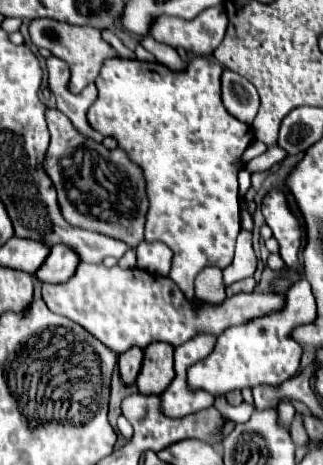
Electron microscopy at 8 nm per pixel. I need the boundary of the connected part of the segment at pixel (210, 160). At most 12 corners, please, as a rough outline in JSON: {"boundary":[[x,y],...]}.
{"boundary":[[109,58],[87,114],[143,168],[145,240],[195,302],[241,230],[253,128],[223,68]]}

